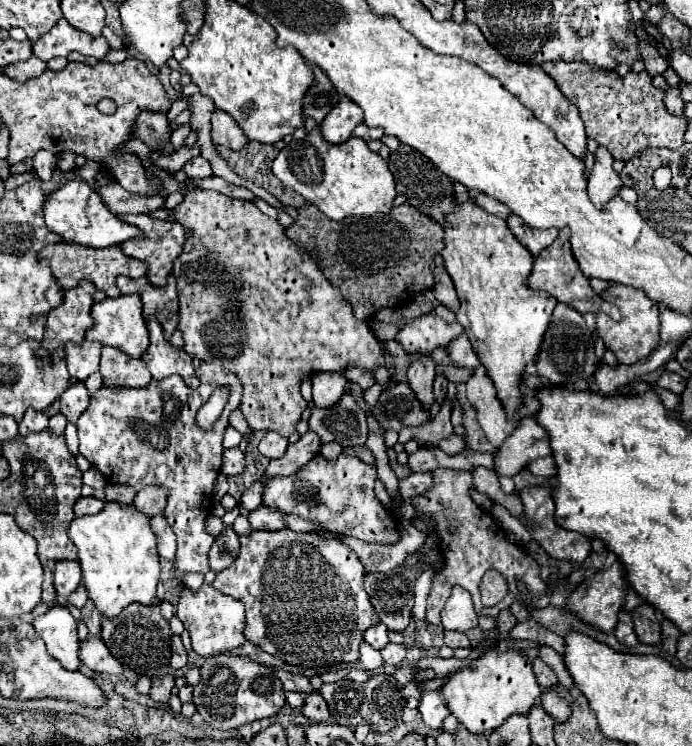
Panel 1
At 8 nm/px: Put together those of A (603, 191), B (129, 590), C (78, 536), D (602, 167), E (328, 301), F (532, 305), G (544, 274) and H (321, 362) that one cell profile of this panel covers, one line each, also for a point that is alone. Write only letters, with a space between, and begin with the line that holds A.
A D
B C
E H
F
G

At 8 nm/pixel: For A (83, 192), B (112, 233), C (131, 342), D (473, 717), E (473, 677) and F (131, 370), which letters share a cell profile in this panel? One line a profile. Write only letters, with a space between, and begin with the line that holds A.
A B
C
D E
F

